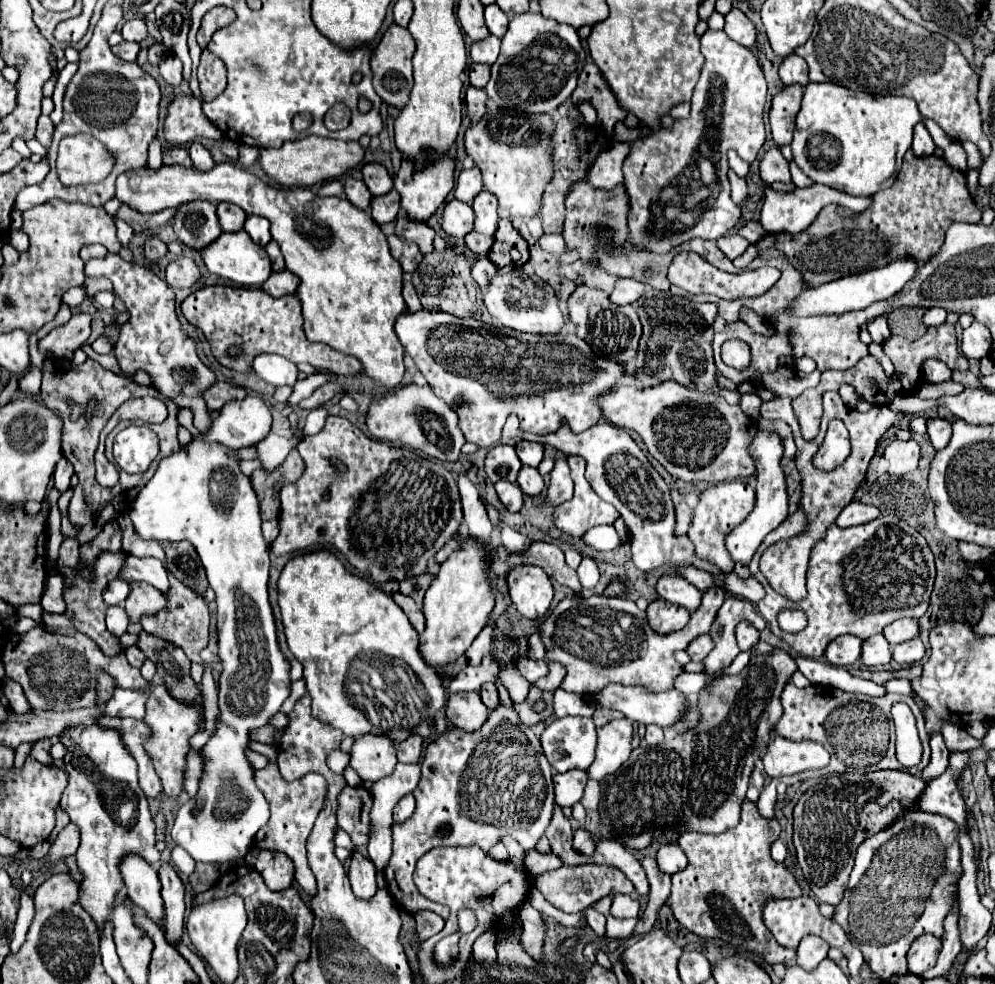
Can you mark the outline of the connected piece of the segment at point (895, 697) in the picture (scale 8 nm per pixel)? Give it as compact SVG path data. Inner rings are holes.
M788 683L782 691L782 707L784 715L780 721L774 725L774 731L780 737L792 739L792 741L802 741L802 739L814 739L820 741L832 755L830 765L818 771L804 771L780 781L786 781L788 785L794 785L796 781L804 781L810 777L824 777L824 775L836 775L836 773L870 773L870 771L880 771L884 767L900 769L906 773L916 775L916 767L906 769L898 765L894 757L894 723L890 715L890 707L894 703L908 703L916 717L920 741L924 747L924 755L920 761L920 767L928 765L928 733L924 727L924 715L922 711L914 705L914 701L906 695L898 693L888 693L884 697L868 697L860 693L844 693L840 689L824 687L824 685L810 685L806 689L798 689L794 683ZM826 723L826 729L824 729ZM886 729L888 729L888 749L886 749Z

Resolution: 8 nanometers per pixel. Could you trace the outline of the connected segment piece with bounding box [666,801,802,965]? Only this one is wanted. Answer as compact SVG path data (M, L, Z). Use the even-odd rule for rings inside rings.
M742 803L740 823L720 835L686 833L678 837L678 845L688 857L684 871L672 875L672 893L666 905L672 909L674 917L690 933L704 939L722 939L732 943L732 947L762 957L766 963L784 963L796 957L796 951L782 949L776 939L766 931L762 923L762 903L768 895L778 897L800 897L800 885L794 875L770 857L770 845L778 839L778 821L768 821L760 817L754 803Z

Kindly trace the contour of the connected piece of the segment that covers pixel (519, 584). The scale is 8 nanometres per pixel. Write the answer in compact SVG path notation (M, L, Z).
M516 565L506 573L512 605L526 619L542 619L552 603L554 589L548 575L536 565Z

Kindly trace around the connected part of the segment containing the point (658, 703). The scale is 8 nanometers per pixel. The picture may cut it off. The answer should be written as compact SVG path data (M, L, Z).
M620 683L606 685L594 693L594 699L600 707L620 711L634 723L654 723L658 727L670 727L676 723L686 703L686 697L674 689L654 693L644 687L624 687Z

